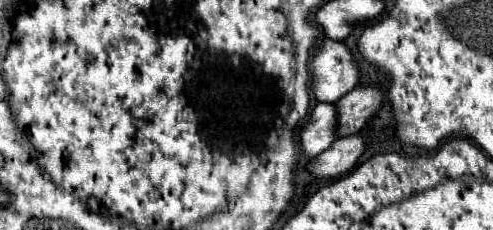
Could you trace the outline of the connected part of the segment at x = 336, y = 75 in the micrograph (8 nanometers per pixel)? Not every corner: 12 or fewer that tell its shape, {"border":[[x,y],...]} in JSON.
{"border":[[322,39],[312,55],[316,101],[336,103],[358,85],[342,41]]}

